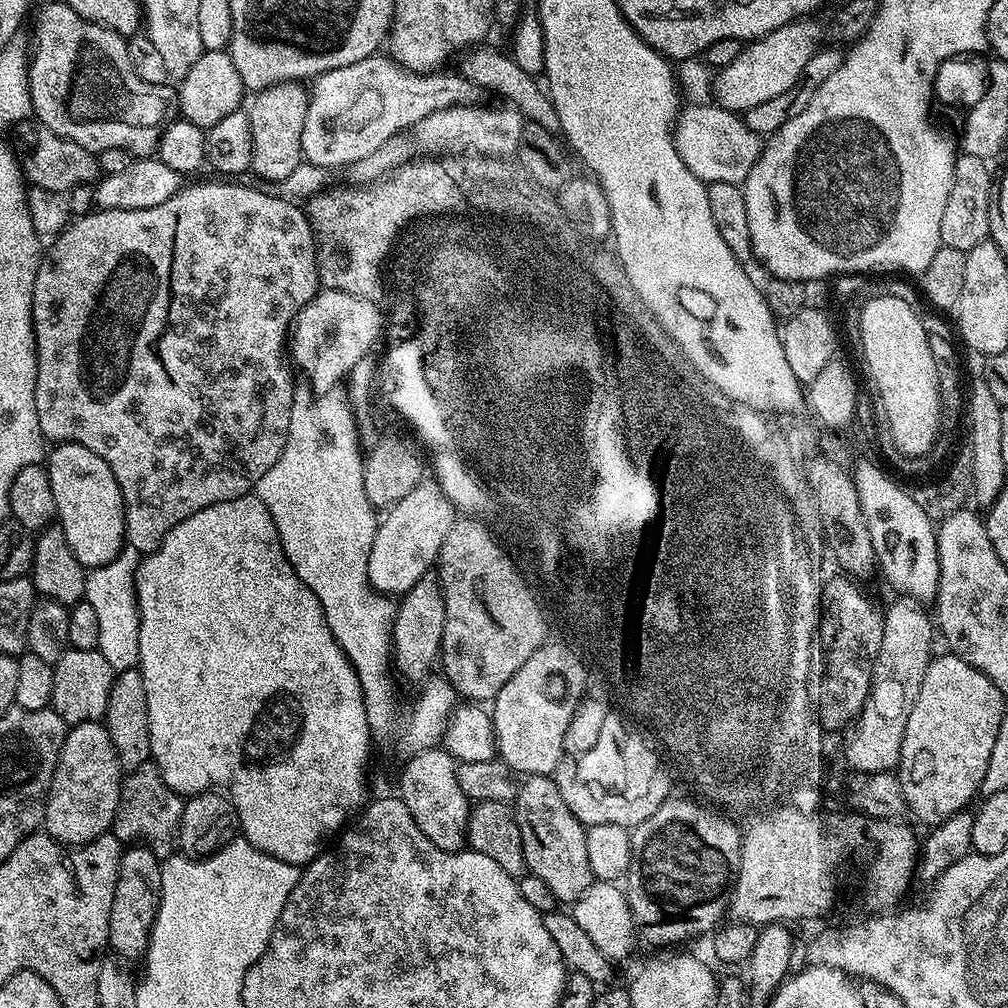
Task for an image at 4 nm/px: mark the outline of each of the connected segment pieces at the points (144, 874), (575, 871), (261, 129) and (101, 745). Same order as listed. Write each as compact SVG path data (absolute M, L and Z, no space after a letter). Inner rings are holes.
M128 846L120 853L120 869L114 886L114 906L110 906L108 948L116 951L115 955L121 961L139 961L148 951L148 935L152 933L160 905L161 863L161 857L155 856L149 848L143 846Z
M552 776L527 777L517 787L514 807L528 872L542 878L561 905L575 904L582 894L586 894L594 879L590 857L586 854L586 826L570 814L568 801L562 798Z
M300 82L275 84L255 93L247 105L250 134L254 138L251 175L260 180L284 181L302 162L302 126L306 124L309 89Z
M95 720L71 725L65 731L60 760L44 802L43 831L65 846L97 840L112 827L120 801L121 783L118 754L103 723Z

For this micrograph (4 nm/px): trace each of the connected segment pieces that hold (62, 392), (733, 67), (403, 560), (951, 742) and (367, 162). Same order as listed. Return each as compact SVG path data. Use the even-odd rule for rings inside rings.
M220 178L212 179L216 180L208 180L205 184L185 183L177 190L176 194L166 198L166 202L161 202L158 206L150 206L146 210L106 210L101 208L87 212L84 216L75 217L68 227L49 243L52 244L49 248L47 245L46 255L41 259L40 265L35 268L36 277L34 278L34 294L32 295L32 329L36 335L34 406L38 414L40 435L44 437L45 441L56 444L73 443L86 446L86 450L94 450L94 454L98 454L98 458L102 458L102 462L106 462L106 466L110 466L110 474L114 474L124 499L124 539L127 547L138 550L142 554L158 550L162 538L166 538L166 534L170 534L170 530L174 530L174 526L178 526L178 522L186 522L186 518L190 518L190 514L198 514L198 510L206 510L206 506L214 506L218 502L230 502L234 498L249 495L262 478L262 474L266 470L270 470L270 466L274 466L274 462L278 462L278 454L282 454L284 449L284 437L288 434L294 399L294 393L292 393L293 369L290 367L290 360L286 355L286 345L290 339L293 320L302 310L302 306L316 297L318 291L314 233L311 230L305 209L299 203L293 202L283 195L271 196L268 192L259 192L256 188L247 188L246 185L240 184L244 182L225 182Z
M816 18L791 20L786 26L760 37L759 40L745 43L742 54L738 54L738 58L734 58L730 66L719 69L715 77L714 96L720 107L737 114L745 114L760 102L770 102L770 98L778 98L778 94L786 94L786 90L800 83L800 76L806 70L806 62L810 62L810 58L822 47L820 24L812 19Z
M421 482L383 513L382 519L376 525L374 542L368 555L368 583L377 592L396 598L408 592L410 586L414 586L414 582L418 582L418 578L429 575L431 568L428 567L431 564L433 567L439 561L442 538L446 538L446 530L450 530L452 525L453 517L448 516L448 510L450 511L450 503L444 496L444 488L436 482L434 484Z
M937 655L929 662L917 701L910 710L898 765L898 777L907 811L927 826L946 822L946 818L965 811L969 807L968 803L977 799L980 784L986 778L990 753L994 750L994 738L998 738L998 726L1006 711L1006 697L1000 693L998 686L994 686L994 682L990 682L990 678L986 678L986 674L970 666L970 662L961 656L947 655Z
M456 105L447 107L446 110L436 111L434 116L427 116L416 125L418 140L409 131L397 132L377 150L374 150L373 154L360 158L358 162L352 164L348 170L351 176L349 179L356 184L376 181L399 165L412 160L419 153L418 148L426 149L426 152L430 154L439 152L451 155L493 153L501 145L499 144L501 129L489 122L489 116L476 113L474 105Z

